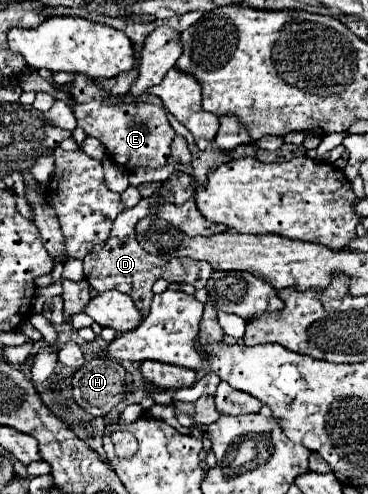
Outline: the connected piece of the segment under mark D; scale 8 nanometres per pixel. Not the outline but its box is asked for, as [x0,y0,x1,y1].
[83,195,213,311]

